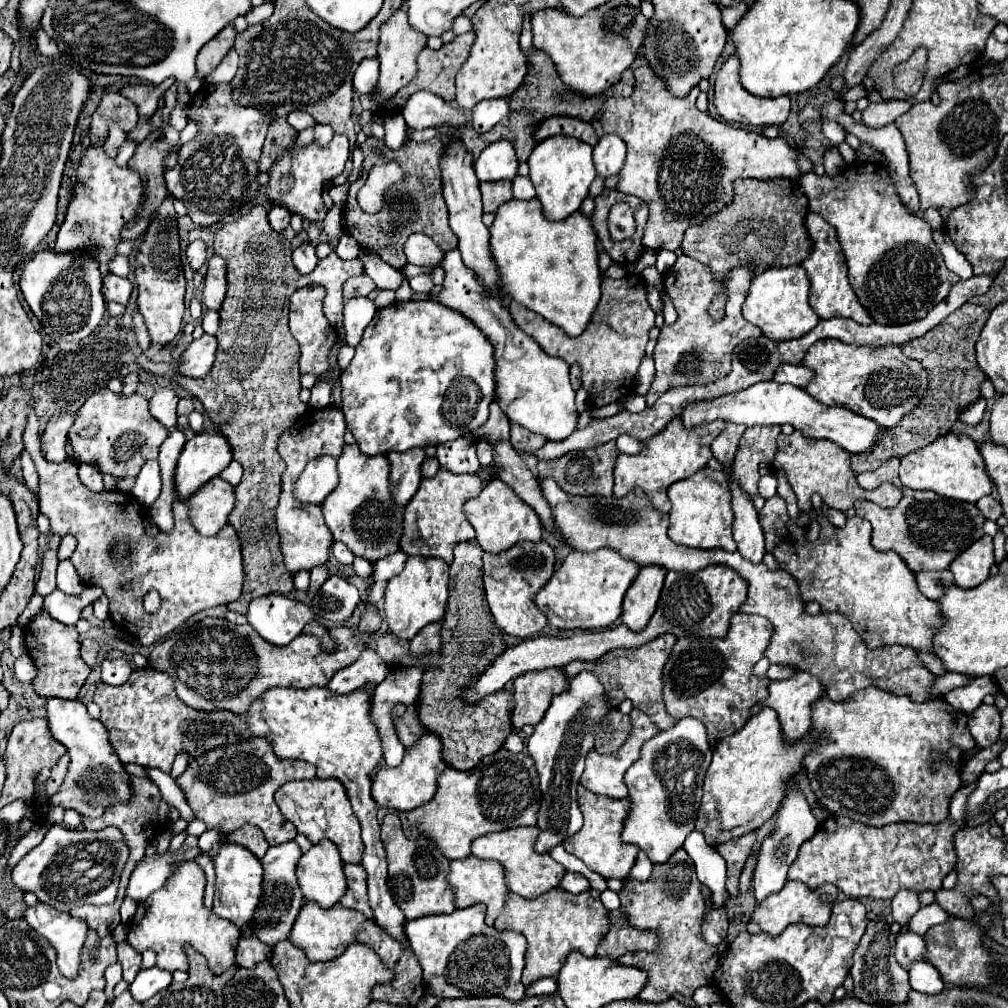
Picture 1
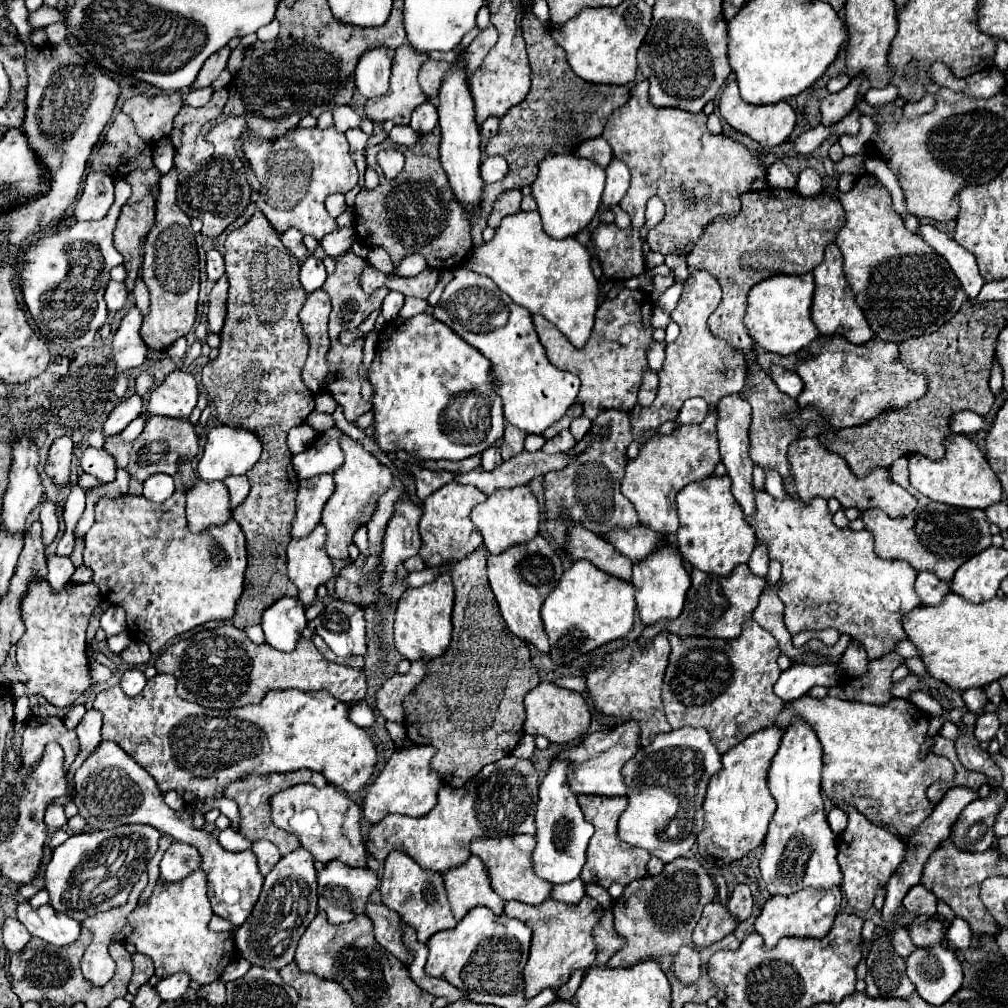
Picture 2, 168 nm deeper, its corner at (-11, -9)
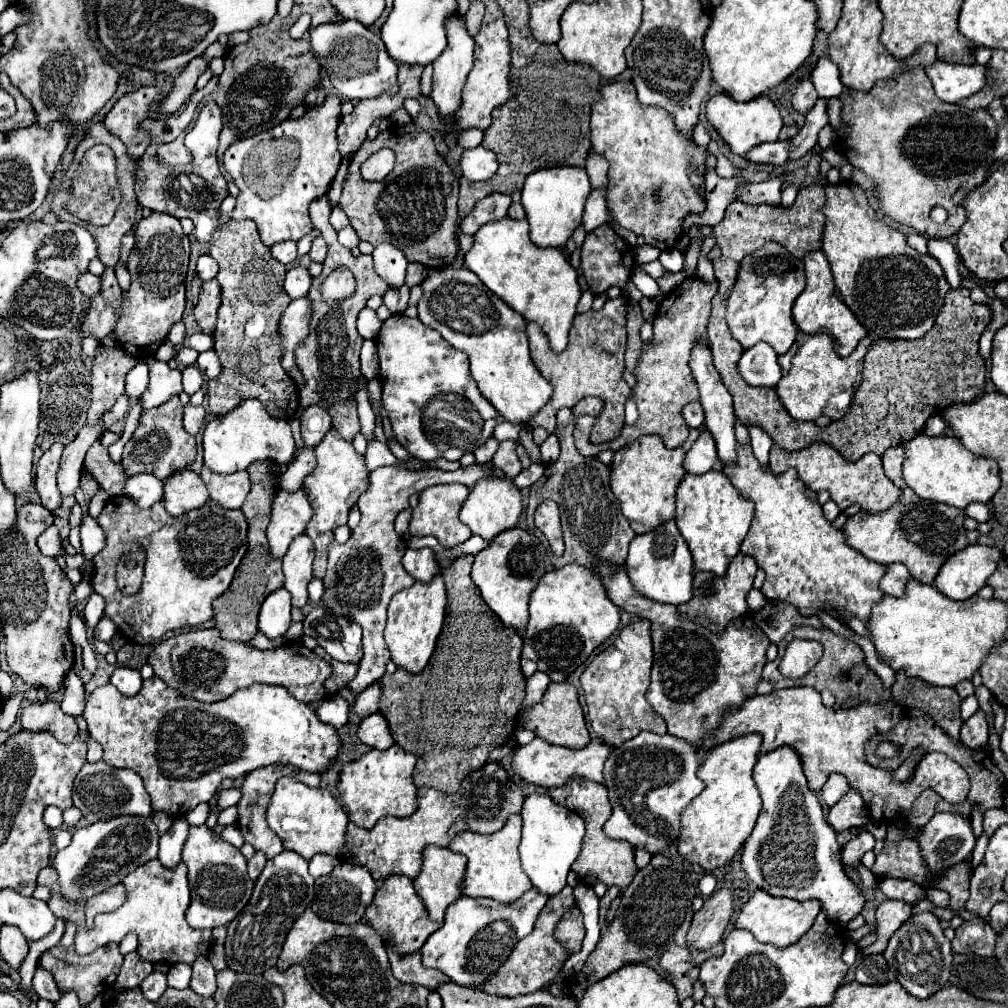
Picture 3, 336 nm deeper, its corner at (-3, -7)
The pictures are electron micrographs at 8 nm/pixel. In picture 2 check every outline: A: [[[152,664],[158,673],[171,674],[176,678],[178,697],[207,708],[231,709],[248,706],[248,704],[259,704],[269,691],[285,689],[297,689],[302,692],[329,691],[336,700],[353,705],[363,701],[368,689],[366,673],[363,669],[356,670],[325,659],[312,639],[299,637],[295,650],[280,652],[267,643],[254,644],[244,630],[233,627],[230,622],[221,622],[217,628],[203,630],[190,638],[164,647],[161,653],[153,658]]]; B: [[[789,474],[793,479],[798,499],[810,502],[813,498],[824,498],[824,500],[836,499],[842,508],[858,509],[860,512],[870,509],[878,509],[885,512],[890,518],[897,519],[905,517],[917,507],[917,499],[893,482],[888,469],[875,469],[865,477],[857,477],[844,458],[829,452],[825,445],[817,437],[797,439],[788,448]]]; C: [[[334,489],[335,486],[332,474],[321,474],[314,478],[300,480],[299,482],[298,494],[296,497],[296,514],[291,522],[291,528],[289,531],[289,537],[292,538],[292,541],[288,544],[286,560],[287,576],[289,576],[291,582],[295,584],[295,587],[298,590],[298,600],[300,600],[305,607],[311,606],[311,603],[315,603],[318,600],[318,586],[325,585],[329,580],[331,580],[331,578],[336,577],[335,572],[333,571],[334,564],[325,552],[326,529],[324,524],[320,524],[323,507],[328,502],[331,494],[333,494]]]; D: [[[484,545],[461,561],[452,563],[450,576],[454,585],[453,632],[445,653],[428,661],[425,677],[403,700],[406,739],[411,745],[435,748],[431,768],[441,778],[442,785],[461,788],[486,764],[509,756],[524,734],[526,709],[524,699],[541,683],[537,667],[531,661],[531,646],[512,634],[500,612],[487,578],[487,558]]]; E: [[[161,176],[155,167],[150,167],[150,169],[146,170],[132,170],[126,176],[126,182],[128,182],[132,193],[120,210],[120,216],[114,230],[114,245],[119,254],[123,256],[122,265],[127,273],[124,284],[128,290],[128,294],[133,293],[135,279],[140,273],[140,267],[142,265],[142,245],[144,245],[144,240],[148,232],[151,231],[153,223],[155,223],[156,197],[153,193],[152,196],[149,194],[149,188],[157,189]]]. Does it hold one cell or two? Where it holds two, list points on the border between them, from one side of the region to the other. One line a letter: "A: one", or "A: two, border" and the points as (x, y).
A: one
B: one
C: two, border (319, 524), (303, 537), (292, 540)
D: one
E: one

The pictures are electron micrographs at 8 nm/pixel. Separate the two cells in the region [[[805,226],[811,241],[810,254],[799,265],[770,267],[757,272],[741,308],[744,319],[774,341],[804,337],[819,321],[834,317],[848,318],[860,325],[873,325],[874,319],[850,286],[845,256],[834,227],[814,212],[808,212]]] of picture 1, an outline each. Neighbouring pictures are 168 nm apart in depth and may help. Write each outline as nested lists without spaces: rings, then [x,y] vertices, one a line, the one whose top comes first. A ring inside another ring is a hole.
[[[808,212],[805,226],[811,241],[811,250],[808,257],[802,261],[801,267],[806,270],[811,283],[809,302],[816,315],[820,317],[820,320],[844,317],[856,321],[860,325],[873,325],[874,319],[868,314],[866,308],[863,308],[858,296],[850,286],[845,256],[834,227],[821,215],[814,212]]]
[[[801,264],[760,270],[742,305],[742,316],[774,341],[804,337],[821,321],[810,306],[810,288],[811,283]]]

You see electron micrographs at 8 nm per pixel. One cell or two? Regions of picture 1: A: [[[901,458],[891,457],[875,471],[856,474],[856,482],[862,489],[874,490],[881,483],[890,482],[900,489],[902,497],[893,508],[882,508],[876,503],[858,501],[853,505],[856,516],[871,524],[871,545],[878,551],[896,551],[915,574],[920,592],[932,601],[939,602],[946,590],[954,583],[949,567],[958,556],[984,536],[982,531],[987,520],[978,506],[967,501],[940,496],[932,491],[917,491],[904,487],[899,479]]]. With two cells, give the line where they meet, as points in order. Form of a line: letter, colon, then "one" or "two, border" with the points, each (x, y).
A: two, border (948, 569), (919, 570), (915, 574)

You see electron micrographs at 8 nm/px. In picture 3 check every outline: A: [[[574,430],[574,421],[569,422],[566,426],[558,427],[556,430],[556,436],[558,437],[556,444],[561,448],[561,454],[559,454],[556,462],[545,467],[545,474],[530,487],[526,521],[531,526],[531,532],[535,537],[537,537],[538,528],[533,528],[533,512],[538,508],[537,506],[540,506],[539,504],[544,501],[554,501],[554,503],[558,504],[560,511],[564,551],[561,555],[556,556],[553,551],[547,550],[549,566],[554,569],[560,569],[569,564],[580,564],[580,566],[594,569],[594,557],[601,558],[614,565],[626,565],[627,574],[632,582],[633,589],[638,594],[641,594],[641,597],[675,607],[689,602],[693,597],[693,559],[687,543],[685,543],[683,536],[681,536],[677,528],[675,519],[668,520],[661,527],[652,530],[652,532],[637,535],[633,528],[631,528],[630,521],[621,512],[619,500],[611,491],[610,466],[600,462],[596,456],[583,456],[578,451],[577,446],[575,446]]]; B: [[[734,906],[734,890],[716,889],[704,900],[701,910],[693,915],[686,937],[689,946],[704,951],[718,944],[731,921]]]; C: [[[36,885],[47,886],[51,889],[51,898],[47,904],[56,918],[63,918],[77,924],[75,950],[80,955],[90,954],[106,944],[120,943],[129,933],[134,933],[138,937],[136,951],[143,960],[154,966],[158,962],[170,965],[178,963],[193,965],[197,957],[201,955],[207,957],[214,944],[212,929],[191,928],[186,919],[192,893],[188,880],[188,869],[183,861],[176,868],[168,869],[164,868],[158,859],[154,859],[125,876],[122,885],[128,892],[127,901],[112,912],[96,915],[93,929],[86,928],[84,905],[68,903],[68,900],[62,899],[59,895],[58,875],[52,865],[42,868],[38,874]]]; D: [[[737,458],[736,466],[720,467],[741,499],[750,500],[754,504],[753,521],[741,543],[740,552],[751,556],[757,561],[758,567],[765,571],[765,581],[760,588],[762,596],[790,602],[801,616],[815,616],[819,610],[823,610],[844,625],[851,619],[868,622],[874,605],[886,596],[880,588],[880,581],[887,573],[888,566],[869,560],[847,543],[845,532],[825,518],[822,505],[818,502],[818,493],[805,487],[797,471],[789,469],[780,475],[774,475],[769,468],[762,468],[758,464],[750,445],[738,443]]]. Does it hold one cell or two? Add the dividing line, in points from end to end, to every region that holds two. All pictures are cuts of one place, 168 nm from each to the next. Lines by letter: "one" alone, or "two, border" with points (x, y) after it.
A: two, border (638, 535), (628, 545), (624, 564)
B: one
C: one
D: one

